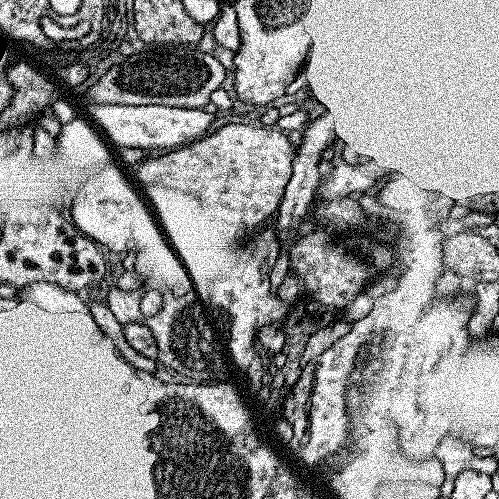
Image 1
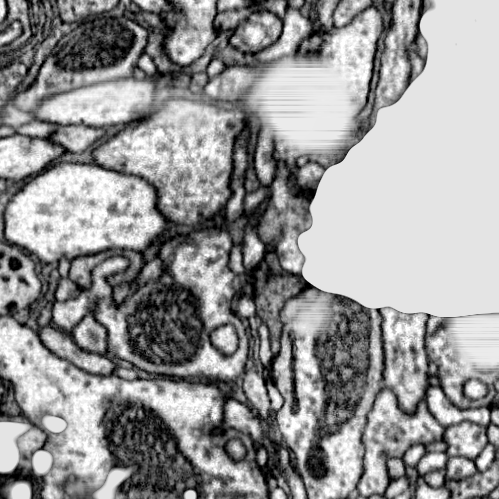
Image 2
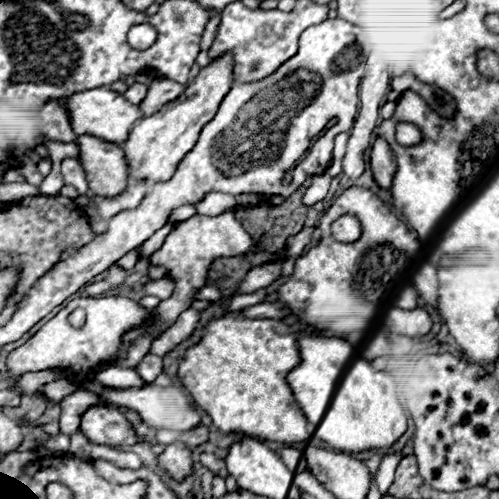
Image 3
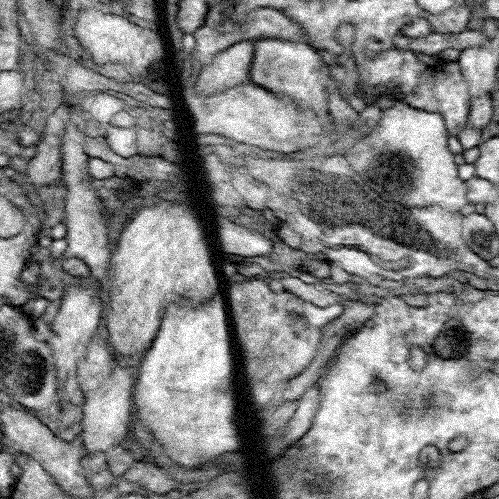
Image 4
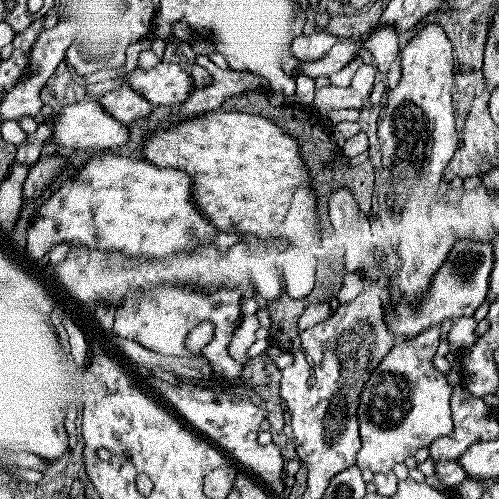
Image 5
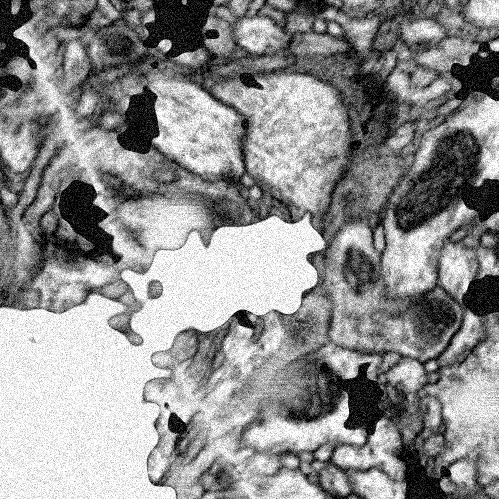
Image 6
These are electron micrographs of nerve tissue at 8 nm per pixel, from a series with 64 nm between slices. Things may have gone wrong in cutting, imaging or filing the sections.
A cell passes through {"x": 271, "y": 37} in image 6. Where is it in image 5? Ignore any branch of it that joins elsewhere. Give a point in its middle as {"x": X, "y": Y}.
{"x": 168, "y": 85}

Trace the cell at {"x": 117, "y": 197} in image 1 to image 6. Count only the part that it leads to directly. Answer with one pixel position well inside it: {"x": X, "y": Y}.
{"x": 194, "y": 130}

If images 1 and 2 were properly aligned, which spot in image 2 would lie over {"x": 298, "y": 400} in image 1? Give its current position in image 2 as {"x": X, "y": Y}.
{"x": 282, "y": 365}

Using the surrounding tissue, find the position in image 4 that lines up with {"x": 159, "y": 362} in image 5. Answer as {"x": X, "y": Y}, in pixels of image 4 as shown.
{"x": 314, "y": 367}

